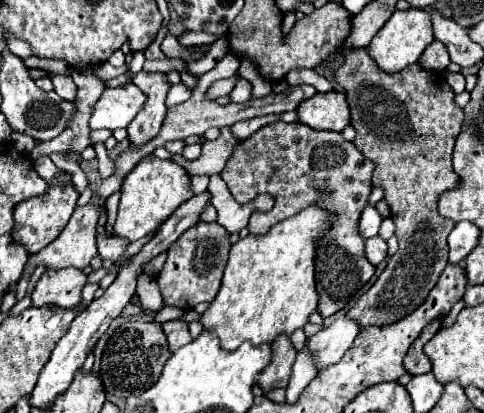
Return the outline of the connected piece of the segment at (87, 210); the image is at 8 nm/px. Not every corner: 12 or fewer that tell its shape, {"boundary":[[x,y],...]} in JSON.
{"boundary":[[102,206],[78,208],[60,236],[30,260],[86,268],[98,254]]}

